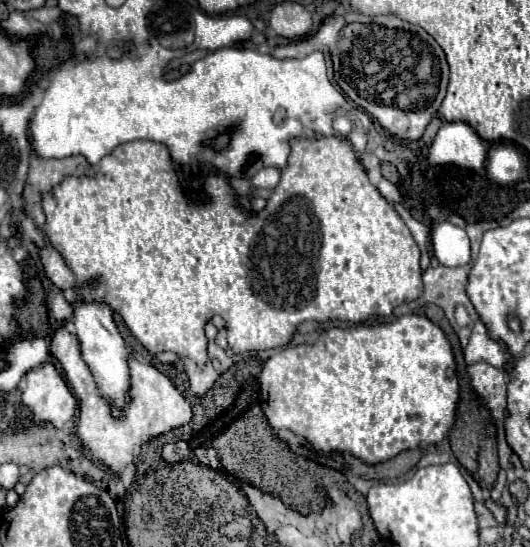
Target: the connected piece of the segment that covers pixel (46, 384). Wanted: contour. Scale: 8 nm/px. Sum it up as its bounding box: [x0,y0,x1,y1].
[21,362,77,428]

